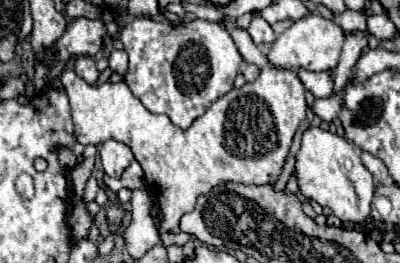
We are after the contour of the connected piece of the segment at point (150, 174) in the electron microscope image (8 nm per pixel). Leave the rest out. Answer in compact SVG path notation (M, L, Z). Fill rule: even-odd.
M227 17L227 31L243 59L255 63L261 73L253 83L231 89L225 97L217 99L187 131L177 129L167 115L147 111L125 81L89 85L71 69L65 69L59 77L71 103L77 141L95 145L113 137L133 151L145 173L147 191L157 197L163 213L159 221L161 231L179 227L179 219L195 207L197 197L209 193L219 183L273 185L281 175L293 135L305 119L305 87L297 73L273 67L261 47L251 41L249 33L235 27L235 19Z

